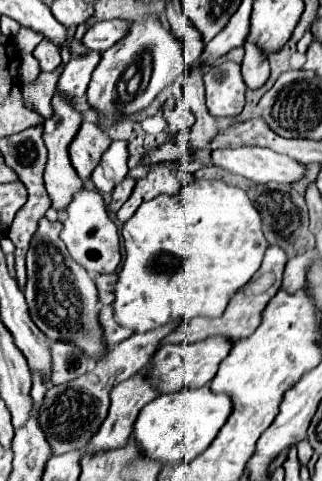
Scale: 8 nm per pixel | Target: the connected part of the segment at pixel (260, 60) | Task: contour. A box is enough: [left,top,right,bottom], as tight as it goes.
[241,41,269,89]

